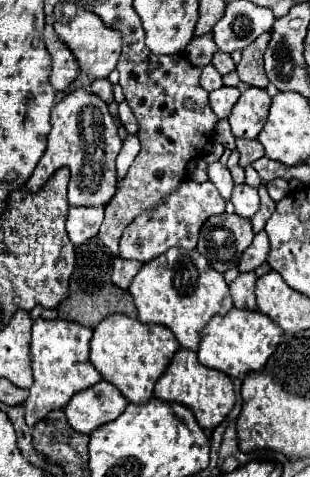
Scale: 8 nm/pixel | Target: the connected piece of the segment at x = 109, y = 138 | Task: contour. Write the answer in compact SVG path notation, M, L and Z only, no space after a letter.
M74 90L66 98L62 98L52 110L52 132L48 136L48 148L46 148L42 160L38 162L34 174L26 182L26 188L30 192L38 192L44 186L44 182L58 168L68 166L72 172L70 186L68 186L68 202L72 206L106 206L116 192L116 156L118 156L120 148L122 148L122 140L118 136L114 118L108 112L108 104L88 90Z

